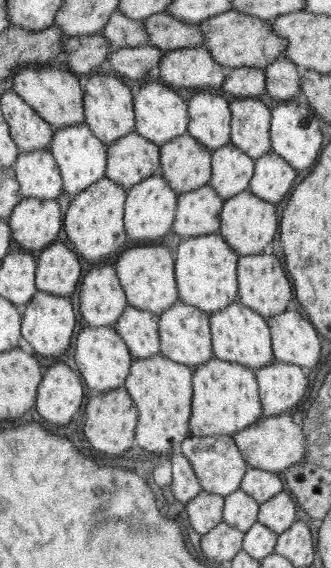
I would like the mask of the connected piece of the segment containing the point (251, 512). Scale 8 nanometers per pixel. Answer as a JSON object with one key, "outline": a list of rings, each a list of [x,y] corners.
{"outline":[[[242,489],[226,497],[223,506],[223,521],[241,531],[248,532],[258,520],[259,502],[252,495],[246,494]]]}

